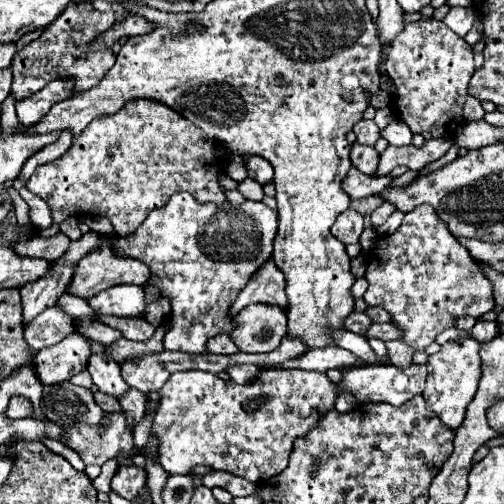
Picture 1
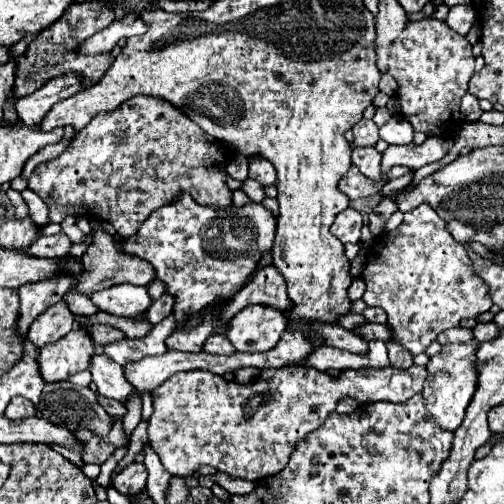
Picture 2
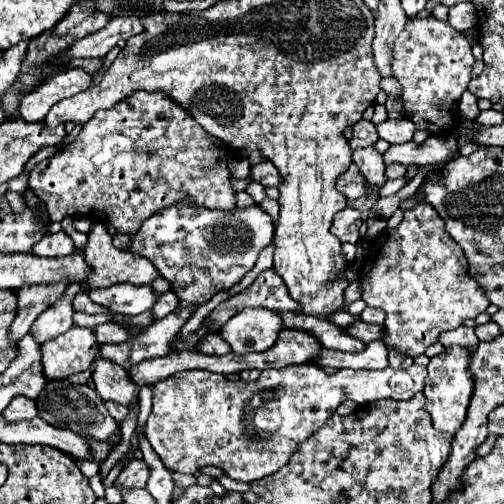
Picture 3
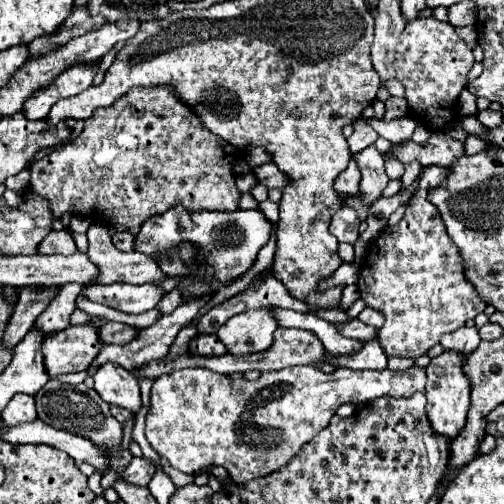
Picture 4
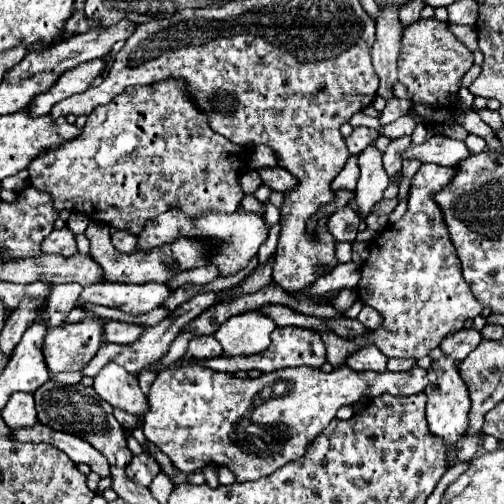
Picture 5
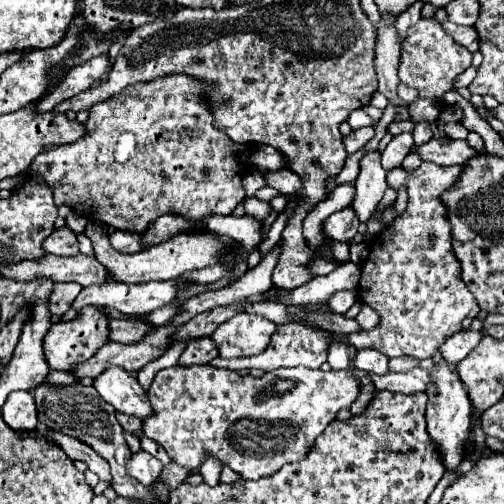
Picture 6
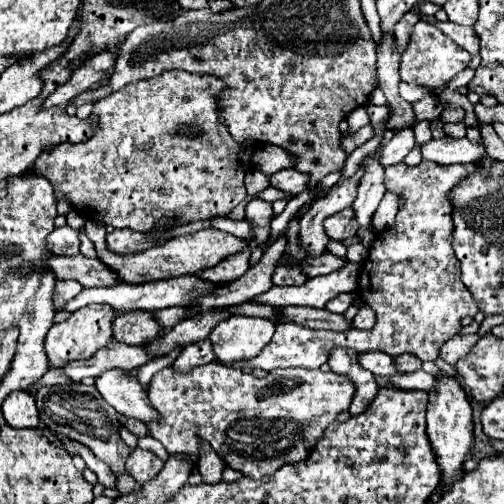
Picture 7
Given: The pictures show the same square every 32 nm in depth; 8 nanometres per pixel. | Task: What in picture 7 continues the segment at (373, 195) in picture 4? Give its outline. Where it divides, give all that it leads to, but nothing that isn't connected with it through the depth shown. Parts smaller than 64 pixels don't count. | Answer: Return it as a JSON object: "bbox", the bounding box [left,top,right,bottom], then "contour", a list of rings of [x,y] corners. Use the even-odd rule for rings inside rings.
{"bbox":[352,156,386,226],"contour":[[[366,156],[364,162],[364,174],[360,178],[360,184],[358,184],[358,196],[352,204],[354,212],[356,212],[356,220],[358,224],[362,226],[370,226],[372,222],[372,216],[386,192],[386,186],[384,186],[384,168],[380,164],[380,160],[372,158],[372,156]]]}

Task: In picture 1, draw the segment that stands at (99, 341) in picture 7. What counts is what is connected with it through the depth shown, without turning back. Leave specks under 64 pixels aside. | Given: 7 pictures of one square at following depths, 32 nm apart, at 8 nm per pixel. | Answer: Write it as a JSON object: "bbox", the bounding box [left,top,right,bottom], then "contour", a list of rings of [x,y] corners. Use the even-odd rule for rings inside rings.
{"bbox":[34,332,92,386],"contour":[[[72,332],[60,344],[42,348],[34,356],[36,376],[44,386],[66,382],[74,374],[84,370],[84,364],[88,362],[88,354],[92,354],[88,340]]]}

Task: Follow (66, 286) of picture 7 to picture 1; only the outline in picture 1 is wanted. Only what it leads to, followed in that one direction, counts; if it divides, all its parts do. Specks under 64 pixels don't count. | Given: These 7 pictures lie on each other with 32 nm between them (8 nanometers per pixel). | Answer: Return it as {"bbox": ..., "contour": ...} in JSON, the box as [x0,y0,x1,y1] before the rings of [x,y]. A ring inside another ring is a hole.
{"bbox":[24,306,72,352],"contour":[[[56,306],[44,310],[24,326],[24,338],[34,352],[58,344],[68,336],[68,332],[72,332],[72,318]]]}

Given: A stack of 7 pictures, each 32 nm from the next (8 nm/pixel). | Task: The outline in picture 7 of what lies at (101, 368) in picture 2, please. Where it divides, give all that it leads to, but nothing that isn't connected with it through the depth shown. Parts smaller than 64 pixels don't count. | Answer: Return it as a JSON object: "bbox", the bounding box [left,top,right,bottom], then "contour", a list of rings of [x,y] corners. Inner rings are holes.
{"bbox":[94,368,156,422],"contour":[[[112,368],[98,376],[94,386],[118,414],[138,418],[142,422],[156,420],[156,410],[152,408],[148,394],[140,386],[136,376],[128,376],[120,368]]]}

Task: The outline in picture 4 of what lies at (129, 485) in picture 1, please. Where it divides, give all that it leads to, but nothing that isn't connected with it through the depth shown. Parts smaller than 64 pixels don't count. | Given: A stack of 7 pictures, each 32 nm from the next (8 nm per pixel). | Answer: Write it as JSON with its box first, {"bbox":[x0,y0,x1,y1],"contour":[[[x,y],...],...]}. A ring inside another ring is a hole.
{"bbox":[120,458,156,486],"contour":[[[132,458],[132,462],[122,470],[120,478],[122,478],[126,484],[148,486],[154,470],[156,470],[156,466],[154,466],[152,462],[148,462],[146,458]]]}

